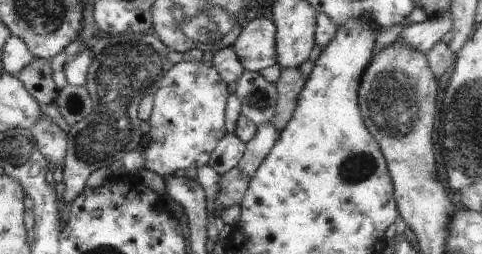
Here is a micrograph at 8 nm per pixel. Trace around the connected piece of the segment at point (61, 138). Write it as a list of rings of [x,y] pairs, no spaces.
[[[49,116],[44,117],[32,130],[40,152],[51,166],[64,169],[67,161],[69,135]]]

